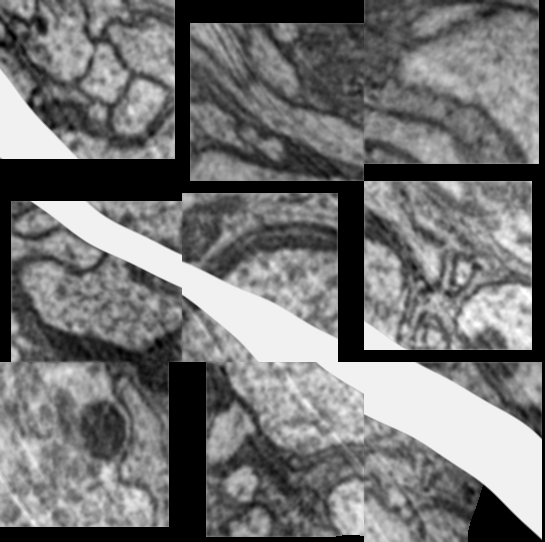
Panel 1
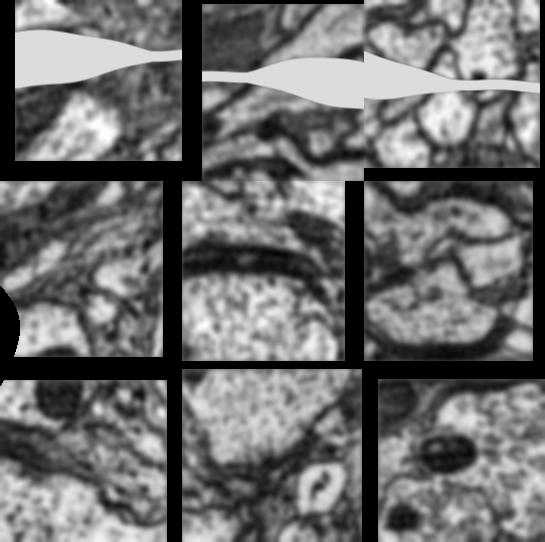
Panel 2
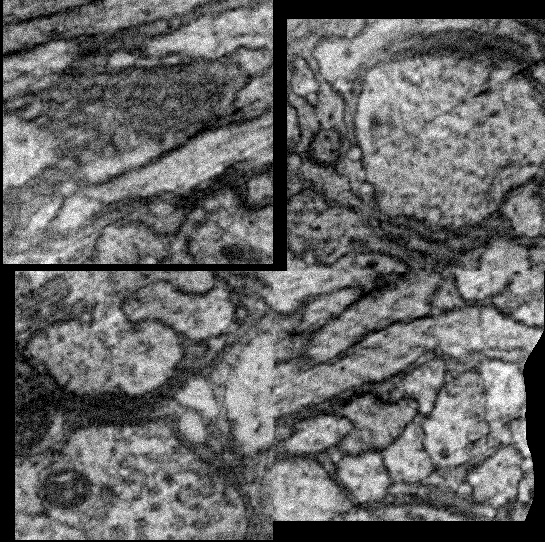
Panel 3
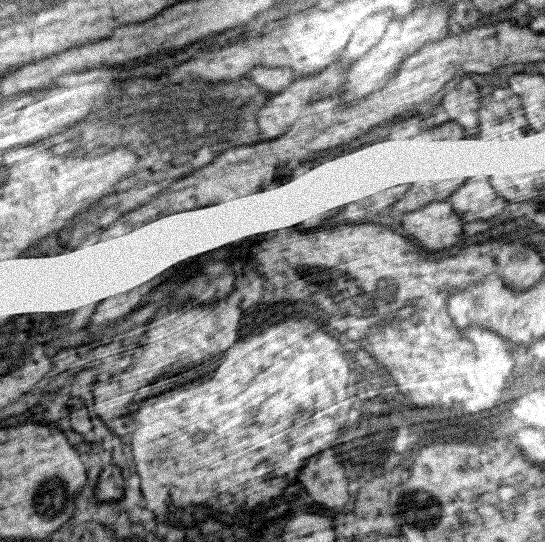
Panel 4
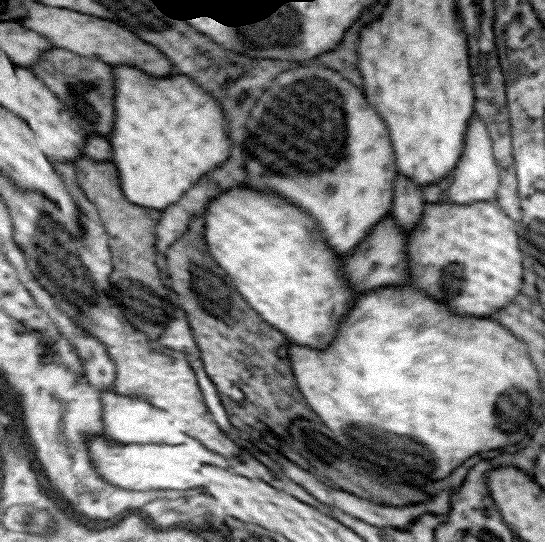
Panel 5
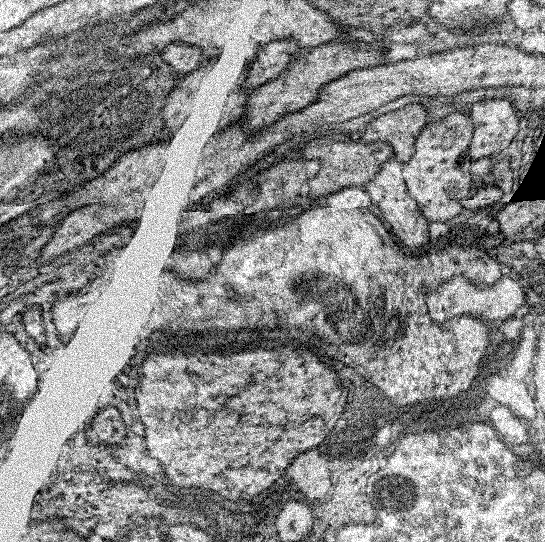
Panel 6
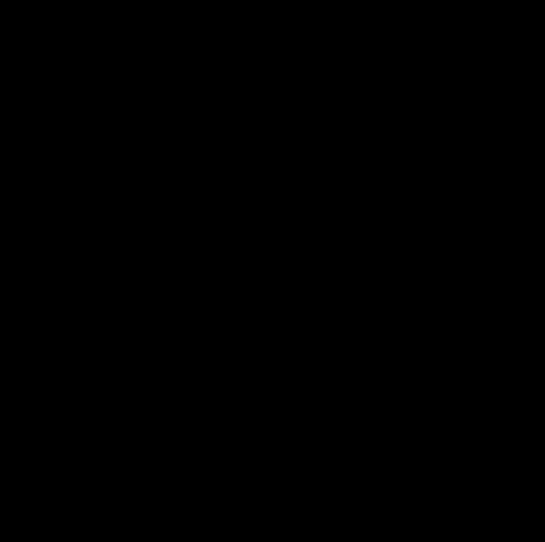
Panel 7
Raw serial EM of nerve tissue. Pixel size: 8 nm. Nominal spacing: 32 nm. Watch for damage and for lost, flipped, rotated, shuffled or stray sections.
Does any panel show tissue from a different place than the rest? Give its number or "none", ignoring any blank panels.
5

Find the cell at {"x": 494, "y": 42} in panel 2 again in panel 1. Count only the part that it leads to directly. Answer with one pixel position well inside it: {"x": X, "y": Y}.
{"x": 56, "y": 42}

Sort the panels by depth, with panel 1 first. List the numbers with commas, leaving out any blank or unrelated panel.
1, 6, 4, 3, 2

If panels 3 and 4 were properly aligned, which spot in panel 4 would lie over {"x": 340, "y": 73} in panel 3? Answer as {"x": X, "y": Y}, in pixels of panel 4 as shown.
{"x": 113, "y": 409}

